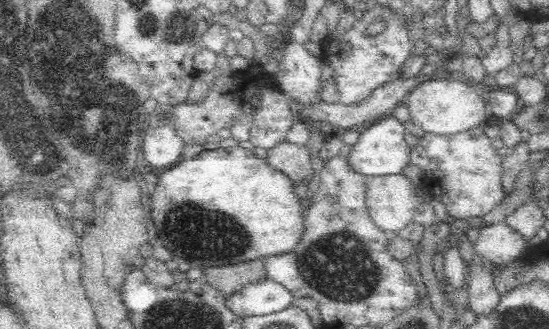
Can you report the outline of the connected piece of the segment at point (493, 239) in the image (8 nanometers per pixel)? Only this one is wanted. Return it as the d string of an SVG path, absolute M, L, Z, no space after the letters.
M506 220L485 225L479 230L474 250L495 264L505 264L522 256L530 248L529 238Z

